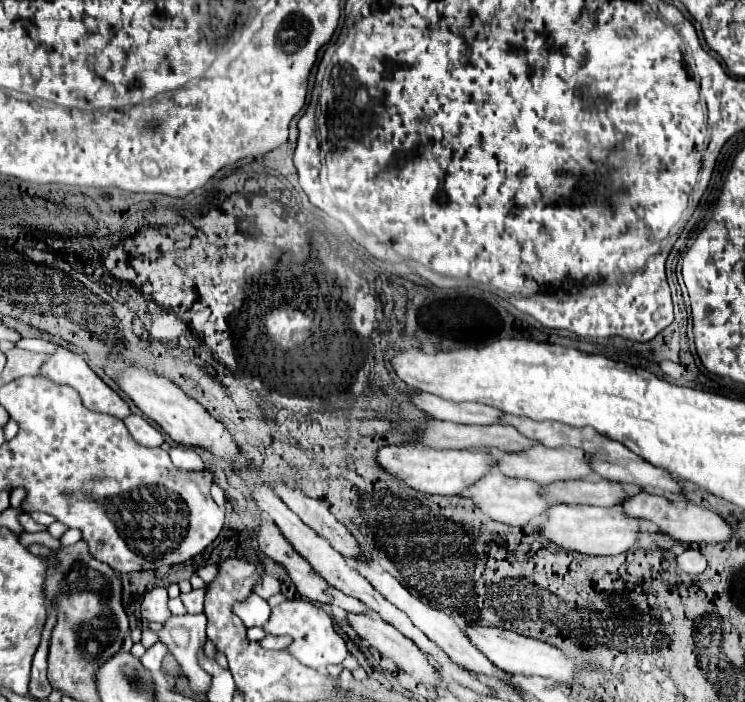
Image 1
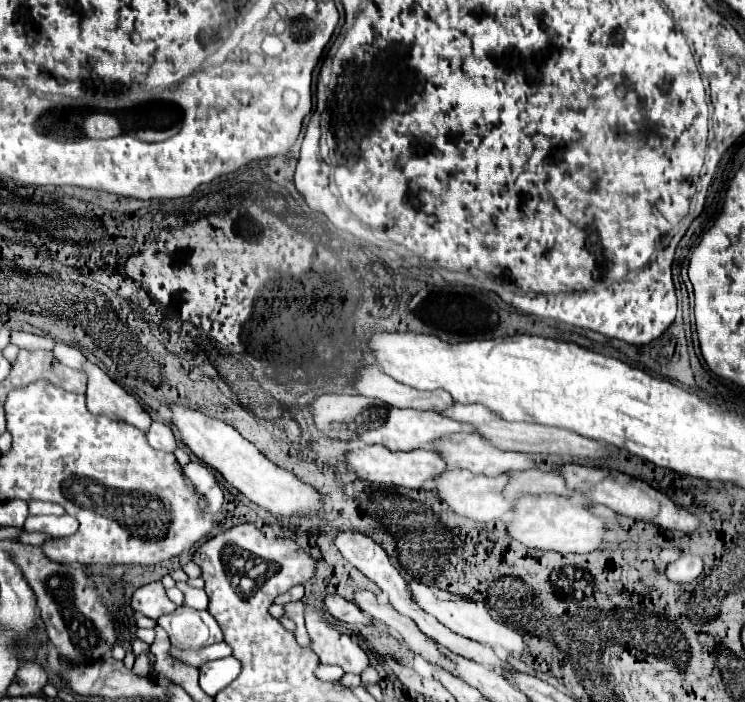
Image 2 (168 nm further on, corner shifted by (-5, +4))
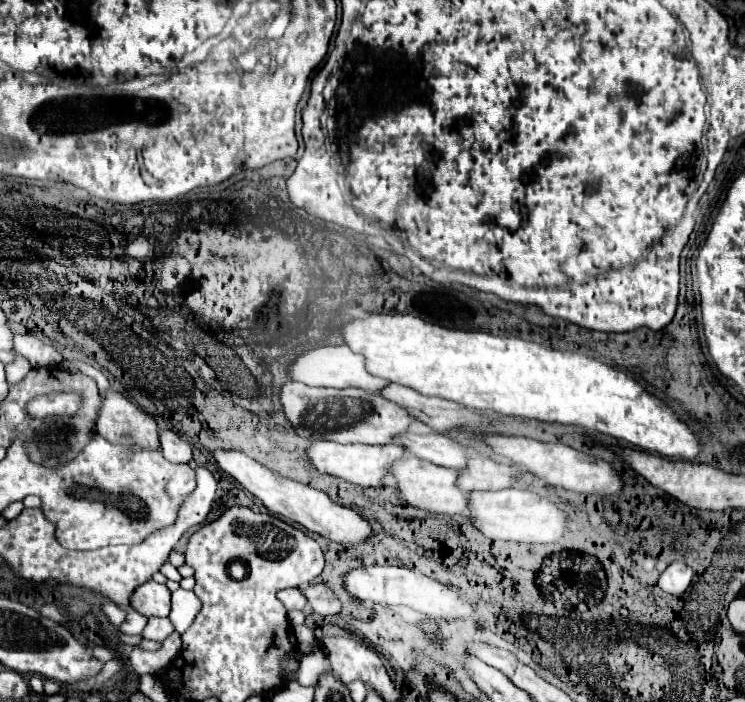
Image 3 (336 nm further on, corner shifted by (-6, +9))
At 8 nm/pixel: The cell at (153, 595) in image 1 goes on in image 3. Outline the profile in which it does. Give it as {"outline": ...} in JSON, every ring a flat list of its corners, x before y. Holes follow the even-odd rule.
{"outline":[[150,580,134,592,132,608,146,618,150,616,164,618,170,614,170,590,164,584]]}

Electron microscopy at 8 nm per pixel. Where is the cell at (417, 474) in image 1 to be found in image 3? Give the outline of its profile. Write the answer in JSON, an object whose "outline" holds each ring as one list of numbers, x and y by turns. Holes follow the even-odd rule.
{"outline":[[314,440,306,448,306,458,318,472,342,478,342,480,358,484,358,486,382,486,384,484,382,480,388,476,388,466,394,460,404,458,404,456,406,456,406,450,398,444,368,446,368,444,338,444,338,442]]}

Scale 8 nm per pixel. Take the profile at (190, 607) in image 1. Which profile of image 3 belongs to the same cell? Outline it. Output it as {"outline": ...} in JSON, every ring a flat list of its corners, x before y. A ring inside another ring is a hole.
{"outline":[[178,588,172,592,172,612,170,612,170,622,178,634,182,634,196,618,200,610,200,600,192,590,182,590]]}

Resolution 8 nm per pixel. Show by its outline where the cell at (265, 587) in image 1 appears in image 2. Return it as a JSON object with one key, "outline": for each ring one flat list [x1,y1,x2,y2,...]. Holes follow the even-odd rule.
{"outline":[[295,585,295,587,291,587,287,593,277,595,277,597,275,597,275,603,283,605,283,603,287,603,287,601,301,601,301,597,303,597,303,587,301,587,301,585]]}

